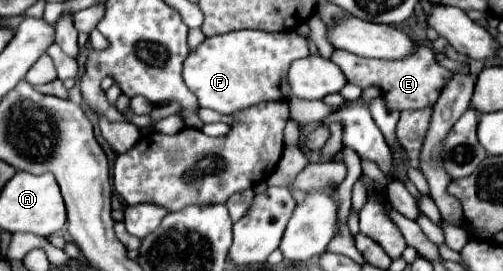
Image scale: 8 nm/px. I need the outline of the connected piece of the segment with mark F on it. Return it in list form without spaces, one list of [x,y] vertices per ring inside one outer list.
[[[230,31],[208,37],[196,51],[188,55],[184,61],[184,81],[198,97],[200,107],[232,115],[258,103],[286,101],[290,95],[290,85],[286,79],[288,67],[292,61],[308,55],[308,39],[300,37],[296,31]]]

